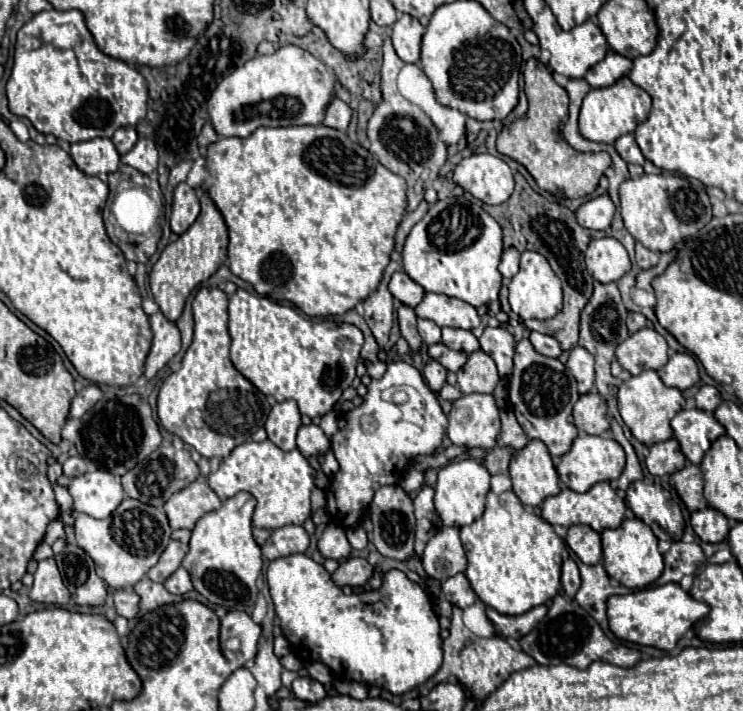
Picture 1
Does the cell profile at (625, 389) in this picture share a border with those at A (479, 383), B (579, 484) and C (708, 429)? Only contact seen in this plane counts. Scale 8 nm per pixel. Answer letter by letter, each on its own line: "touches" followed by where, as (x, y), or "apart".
A: apart
B: apart
C: touches (673, 418)

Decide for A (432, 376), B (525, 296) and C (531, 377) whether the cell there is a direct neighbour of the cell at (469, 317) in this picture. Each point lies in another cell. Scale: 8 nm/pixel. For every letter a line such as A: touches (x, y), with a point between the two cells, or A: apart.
A: apart
B: apart
C: apart

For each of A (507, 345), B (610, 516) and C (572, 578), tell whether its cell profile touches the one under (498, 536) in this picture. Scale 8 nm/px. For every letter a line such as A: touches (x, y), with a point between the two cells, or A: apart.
A: apart
B: touches (548, 522)
C: touches (560, 576)

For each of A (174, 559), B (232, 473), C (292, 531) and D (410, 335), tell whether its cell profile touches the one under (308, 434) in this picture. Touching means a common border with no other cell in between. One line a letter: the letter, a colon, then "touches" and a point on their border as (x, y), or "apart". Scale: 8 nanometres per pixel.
A: apart
B: touches (301, 453)
C: apart
D: apart

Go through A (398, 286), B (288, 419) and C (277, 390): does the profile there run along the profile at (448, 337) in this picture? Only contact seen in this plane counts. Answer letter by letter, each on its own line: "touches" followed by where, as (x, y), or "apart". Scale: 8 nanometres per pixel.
A: apart
B: apart
C: apart

